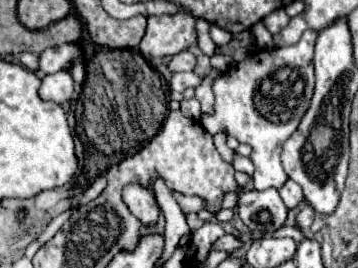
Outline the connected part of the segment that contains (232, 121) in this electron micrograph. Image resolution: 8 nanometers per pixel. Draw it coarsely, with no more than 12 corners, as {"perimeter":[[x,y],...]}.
{"perimeter":[[317,33],[247,55],[213,81],[207,133],[251,145],[253,183],[309,109]]}

